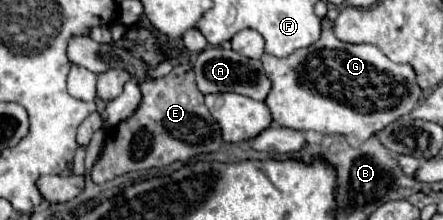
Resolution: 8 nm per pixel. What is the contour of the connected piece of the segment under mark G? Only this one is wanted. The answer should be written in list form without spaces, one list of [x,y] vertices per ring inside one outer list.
[[[331,24],[323,26],[321,38],[313,46],[297,50],[287,58],[263,54],[261,62],[273,82],[265,100],[273,120],[301,132],[355,134],[367,140],[387,124],[409,114],[421,98],[411,66],[391,62],[377,46],[341,42],[333,34]]]

